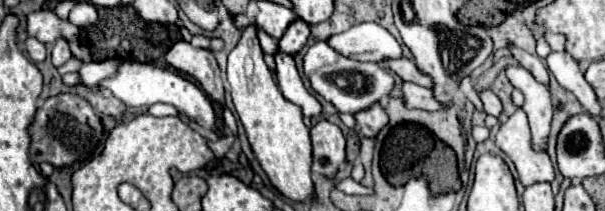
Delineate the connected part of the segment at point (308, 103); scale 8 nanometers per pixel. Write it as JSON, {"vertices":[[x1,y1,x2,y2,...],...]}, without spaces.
{"vertices":[[279,52,275,56,275,62,277,62,277,84,285,96,285,100,297,104,303,108,303,114,307,118,313,118,313,116,319,116,321,114,321,104,319,100,309,94,309,90,305,88,299,72,297,72,297,66,293,62,291,56]]}

